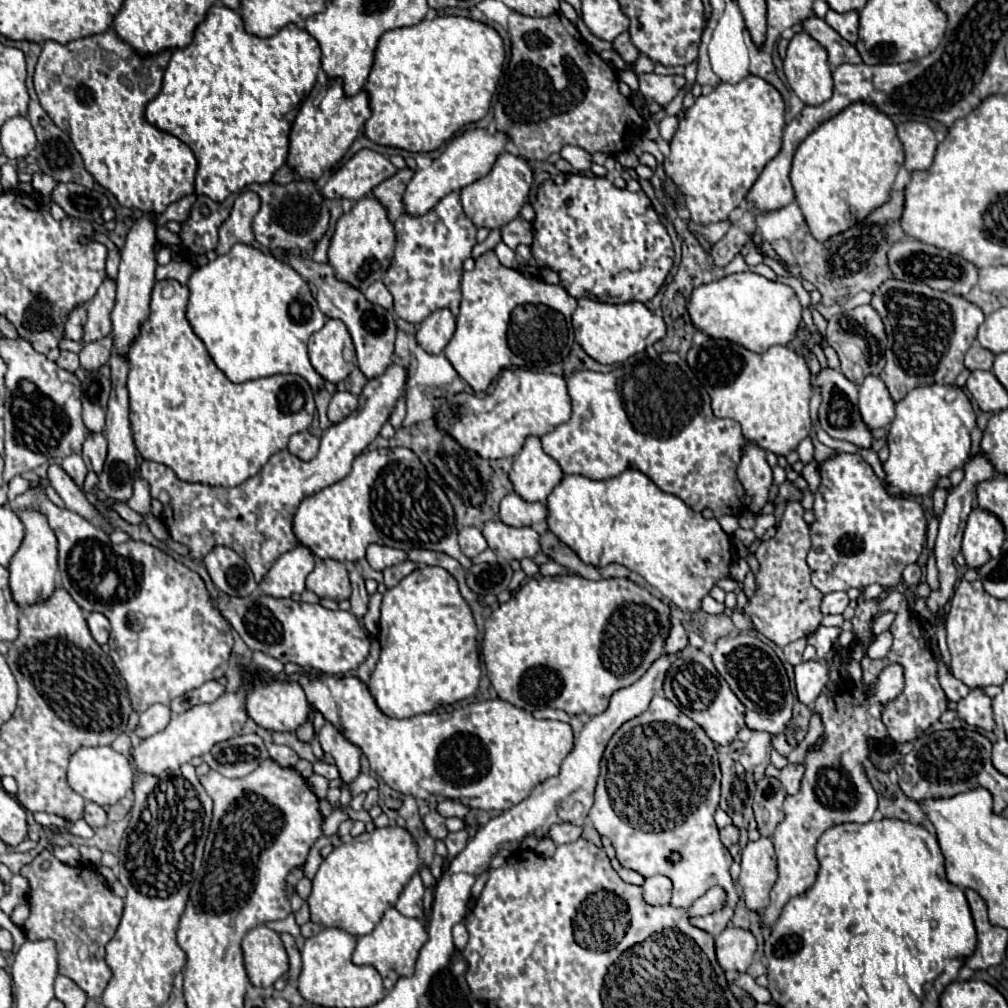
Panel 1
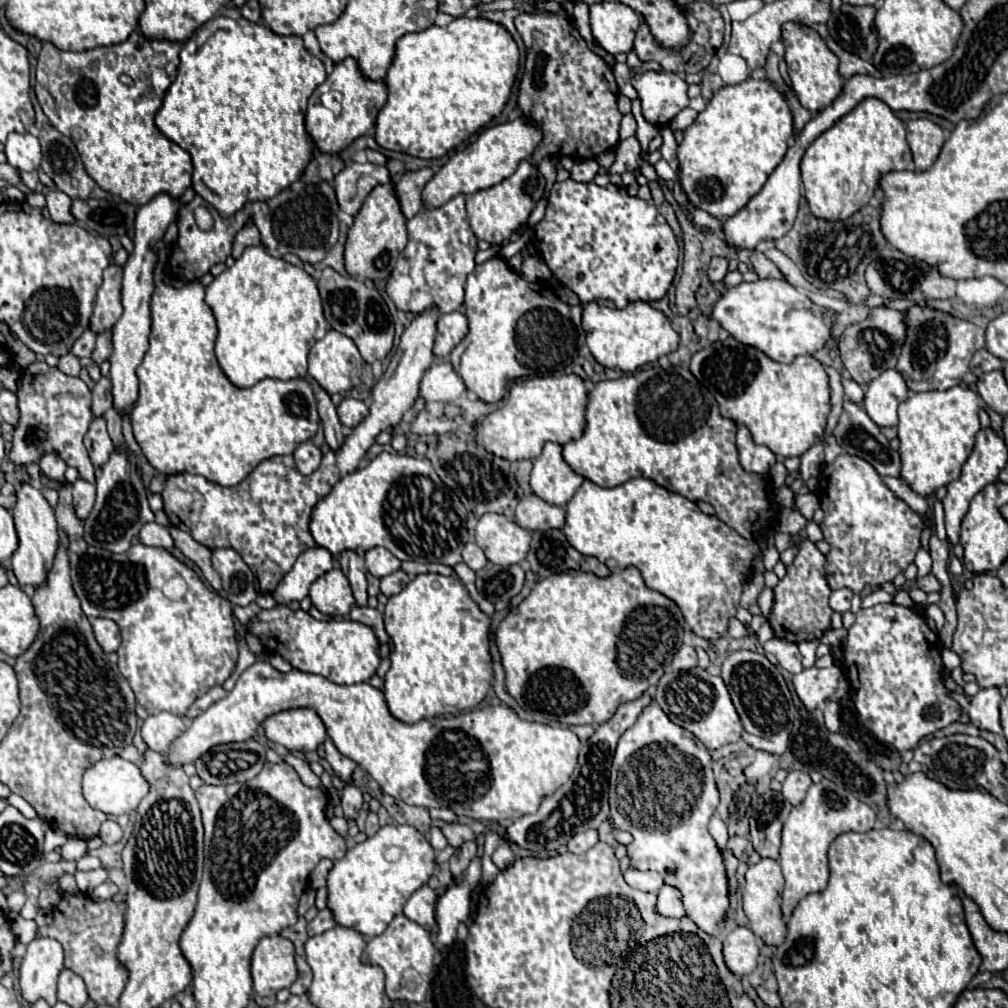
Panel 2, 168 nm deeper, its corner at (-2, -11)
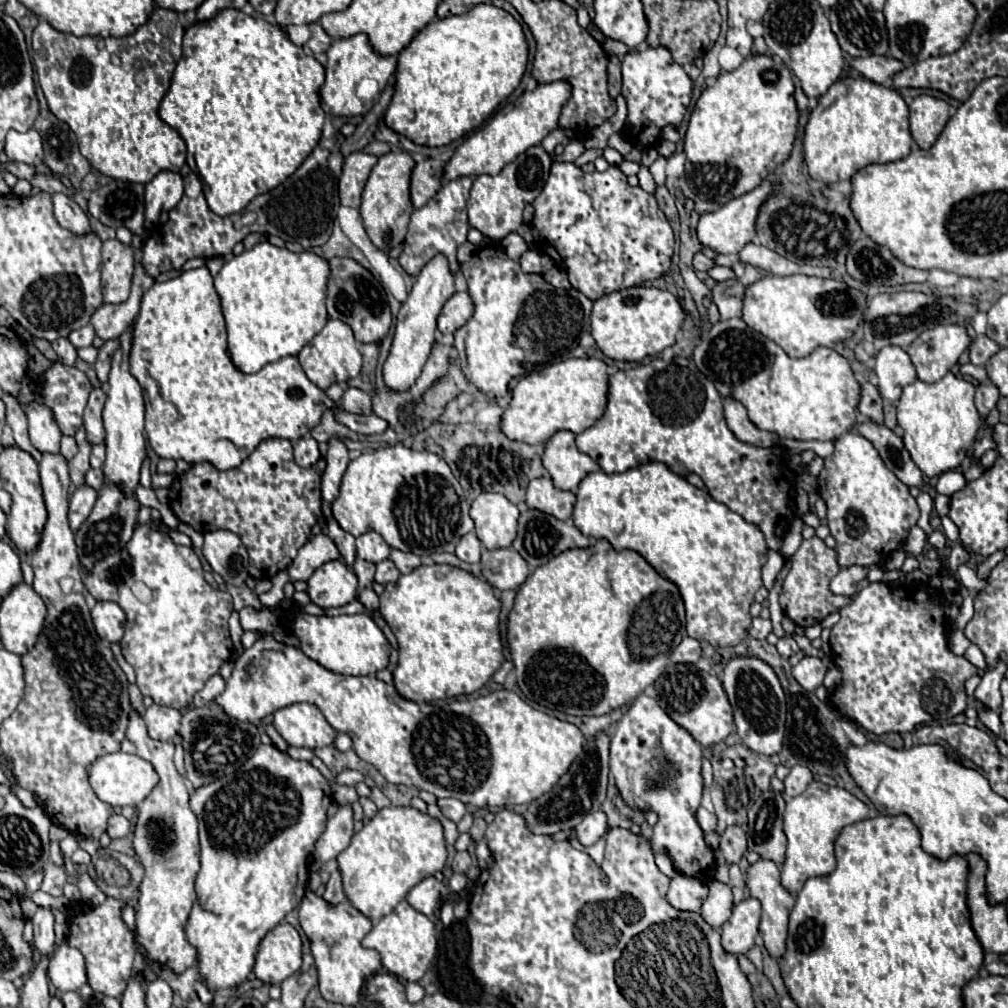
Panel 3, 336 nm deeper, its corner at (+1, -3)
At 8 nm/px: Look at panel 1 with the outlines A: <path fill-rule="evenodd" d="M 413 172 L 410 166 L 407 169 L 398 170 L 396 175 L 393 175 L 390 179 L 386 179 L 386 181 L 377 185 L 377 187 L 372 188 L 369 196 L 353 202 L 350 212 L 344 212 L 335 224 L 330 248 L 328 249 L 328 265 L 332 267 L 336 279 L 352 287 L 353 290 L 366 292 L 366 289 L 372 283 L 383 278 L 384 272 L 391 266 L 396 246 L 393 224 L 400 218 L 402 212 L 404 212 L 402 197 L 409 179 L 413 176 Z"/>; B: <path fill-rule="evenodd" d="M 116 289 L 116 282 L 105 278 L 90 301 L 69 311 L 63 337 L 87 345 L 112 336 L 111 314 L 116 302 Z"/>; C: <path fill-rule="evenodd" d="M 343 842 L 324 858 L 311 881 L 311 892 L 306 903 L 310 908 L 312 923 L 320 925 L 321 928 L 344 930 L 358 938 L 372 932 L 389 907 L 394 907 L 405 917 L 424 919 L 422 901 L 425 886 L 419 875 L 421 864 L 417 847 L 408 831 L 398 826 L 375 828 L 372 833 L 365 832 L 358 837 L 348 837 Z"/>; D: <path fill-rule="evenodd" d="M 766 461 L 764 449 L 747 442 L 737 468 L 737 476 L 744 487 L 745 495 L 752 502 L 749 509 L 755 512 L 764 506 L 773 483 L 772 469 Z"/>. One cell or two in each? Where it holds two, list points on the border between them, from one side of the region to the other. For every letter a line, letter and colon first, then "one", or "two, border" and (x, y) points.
A: two, border (370, 195), (384, 208), (387, 218), (393, 223)
B: two, border (85, 305), (86, 318), (80, 335), (81, 340)
C: two, border (418, 872), (404, 885), (393, 904), (394, 906)
D: one

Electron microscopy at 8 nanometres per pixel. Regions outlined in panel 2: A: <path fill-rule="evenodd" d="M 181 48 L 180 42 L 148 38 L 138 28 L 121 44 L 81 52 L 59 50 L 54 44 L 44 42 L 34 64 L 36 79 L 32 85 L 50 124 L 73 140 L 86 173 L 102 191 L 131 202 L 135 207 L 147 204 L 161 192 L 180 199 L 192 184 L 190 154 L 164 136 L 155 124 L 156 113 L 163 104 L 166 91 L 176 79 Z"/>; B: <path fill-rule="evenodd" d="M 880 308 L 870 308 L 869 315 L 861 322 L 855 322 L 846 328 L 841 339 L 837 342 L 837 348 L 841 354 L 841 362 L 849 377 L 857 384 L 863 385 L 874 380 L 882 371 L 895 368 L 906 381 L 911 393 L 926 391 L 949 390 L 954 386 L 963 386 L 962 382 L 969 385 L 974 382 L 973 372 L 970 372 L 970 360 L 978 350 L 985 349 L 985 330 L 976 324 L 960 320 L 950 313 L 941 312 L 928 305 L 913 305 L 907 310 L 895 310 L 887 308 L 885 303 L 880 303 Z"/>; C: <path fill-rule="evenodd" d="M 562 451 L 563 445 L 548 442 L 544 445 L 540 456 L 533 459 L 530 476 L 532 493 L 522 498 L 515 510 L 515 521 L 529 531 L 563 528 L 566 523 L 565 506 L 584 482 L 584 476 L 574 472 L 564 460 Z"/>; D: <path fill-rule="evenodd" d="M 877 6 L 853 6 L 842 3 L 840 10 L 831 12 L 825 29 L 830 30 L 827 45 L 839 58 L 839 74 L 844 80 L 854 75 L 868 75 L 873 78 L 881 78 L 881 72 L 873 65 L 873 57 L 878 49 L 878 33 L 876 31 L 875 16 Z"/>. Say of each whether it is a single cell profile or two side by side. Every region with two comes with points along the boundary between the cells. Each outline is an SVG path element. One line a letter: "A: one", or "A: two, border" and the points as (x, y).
A: one
B: two, border (905, 311), (905, 339), (902, 342), (895, 367)
C: two, border (532, 493), (536, 493), (550, 503), (564, 507)
D: two, border (828, 38), (834, 39), (847, 51), (871, 62)

